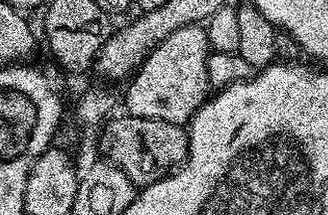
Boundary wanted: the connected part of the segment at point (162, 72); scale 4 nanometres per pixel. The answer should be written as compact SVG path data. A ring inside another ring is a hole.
M202 25L177 28L177 32L165 36L126 83L126 113L138 118L169 120L169 124L186 127L209 97L207 57L211 52L207 31Z

